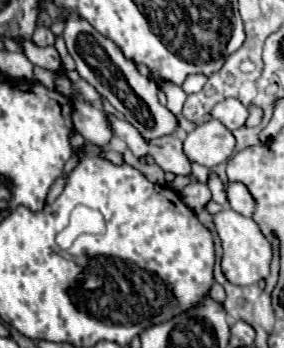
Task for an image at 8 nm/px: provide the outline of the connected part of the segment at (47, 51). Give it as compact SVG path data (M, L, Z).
M17 38L17 42L21 44L21 48L31 64L47 68L47 70L59 70L61 60L59 60L55 46L35 46L35 42L25 40L25 38Z

